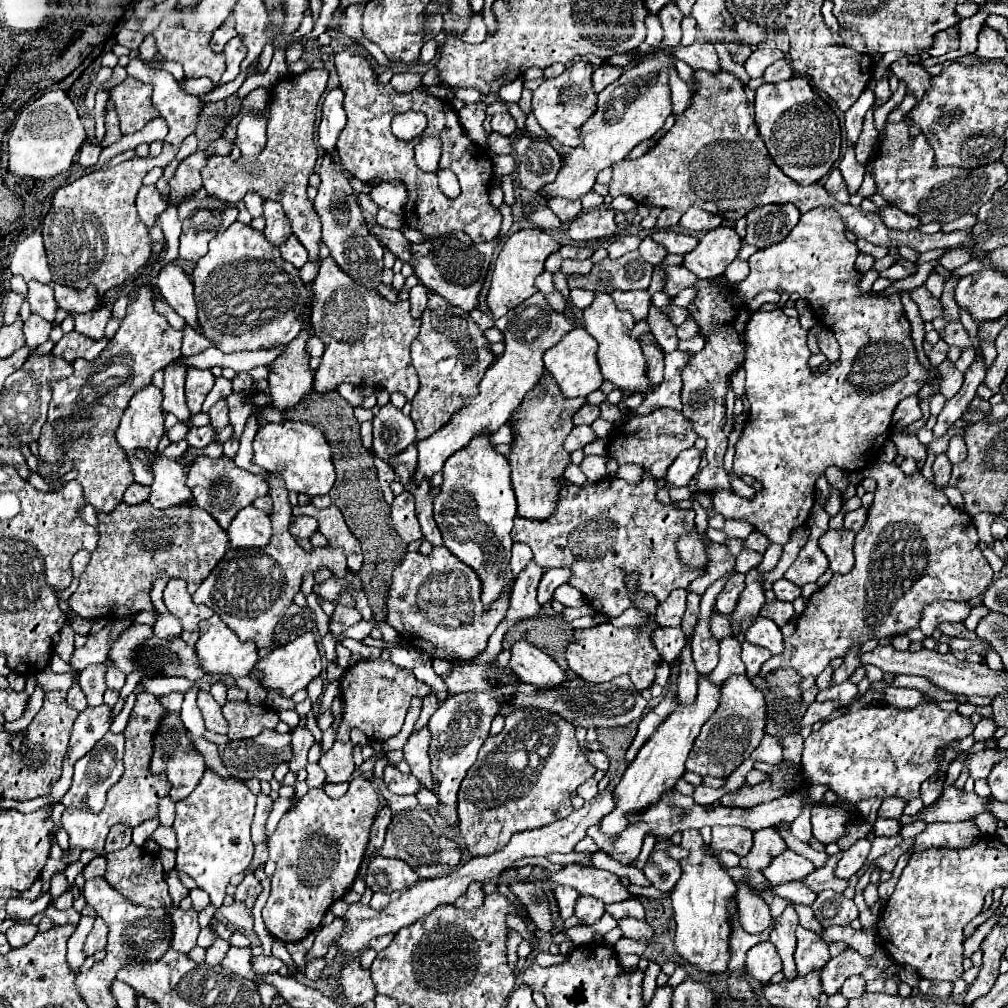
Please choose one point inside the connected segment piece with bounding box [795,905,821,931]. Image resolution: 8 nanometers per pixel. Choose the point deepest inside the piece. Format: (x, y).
(806, 918)

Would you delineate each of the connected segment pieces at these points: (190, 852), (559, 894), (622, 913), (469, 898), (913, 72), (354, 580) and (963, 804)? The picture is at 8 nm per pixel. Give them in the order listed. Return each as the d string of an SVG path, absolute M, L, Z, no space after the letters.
M205 769L191 795L177 801L173 829L177 833L177 869L195 879L197 887L209 893L211 905L221 907L231 875L243 873L253 859L251 817L255 815L255 795L237 777L221 777Z
M559 885L559 887L553 891L553 895L555 895L557 907L559 907L559 917L561 917L561 919L571 917L571 915L573 915L573 907L575 907L575 897L577 897L575 889Z
M633 895L627 901L619 901L619 903L611 903L605 907L605 911L609 911L615 919L621 917L635 917L635 919L645 919L645 909L641 905L641 901Z
M475 883L475 885L469 885L469 889L465 891L465 895L461 895L459 901L455 901L453 905L471 911L471 909L477 909L479 905L483 905L483 899L485 899L483 883Z
M907 57L897 59L891 65L891 71L901 83L907 85L907 93L915 95L917 101L921 101L923 93L927 93L927 89L931 89L931 75L927 73L927 69L921 65L909 63Z
M269 475L269 485L271 485L269 495L273 499L271 541L259 549L227 549L223 561L219 561L219 565L211 571L211 575L193 593L195 603L209 605L223 619L223 623L237 633L241 641L251 639L257 645L257 649L273 647L275 625L279 623L287 607L293 603L293 595L299 593L305 573L315 573L325 567L333 573L333 577L347 579L347 585L351 585L355 591L361 591L363 587L359 575L349 571L347 557L341 547L325 545L305 551L295 541L295 537L287 529L291 517L291 503L287 499L287 489L283 489L283 485L279 485L279 481L275 481L275 477L271 475Z
M951 785L951 787L943 787L943 793L935 807L923 807L919 815L925 823L935 823L935 821L953 823L953 821L965 821L979 813L985 813L987 805L989 805L989 797L957 791Z

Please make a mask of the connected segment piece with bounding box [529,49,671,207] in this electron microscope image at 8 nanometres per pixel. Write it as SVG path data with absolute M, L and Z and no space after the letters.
M659 49L655 51L655 57L643 57L637 67L625 71L615 83L607 85L597 95L597 111L593 113L593 117L589 117L587 125L581 127L581 145L563 155L557 179L543 185L535 193L535 201L531 201L529 207L541 205L553 197L563 197L569 201L581 199L593 189L595 177L601 169L621 161L639 141L649 139L655 131L663 127L665 119L671 115L671 91L667 81L669 63L669 55Z

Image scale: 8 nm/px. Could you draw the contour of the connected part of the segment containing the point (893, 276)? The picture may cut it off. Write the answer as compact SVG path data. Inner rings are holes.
M894 264L893 266L889 267L886 270L880 271L880 277L886 277L891 280L900 280L909 276L912 276L916 274L917 267L911 270L907 270L904 267L901 267L901 265Z

